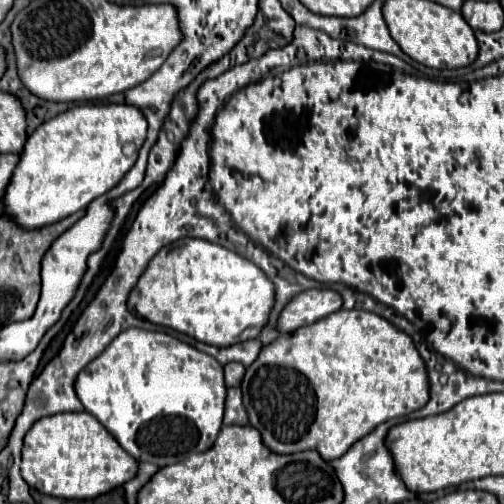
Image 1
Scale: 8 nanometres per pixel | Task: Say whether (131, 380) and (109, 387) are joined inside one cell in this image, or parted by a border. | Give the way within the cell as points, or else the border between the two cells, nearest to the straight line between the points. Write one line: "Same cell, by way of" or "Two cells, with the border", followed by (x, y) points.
Same cell, by way of (119, 363), (104, 384)

